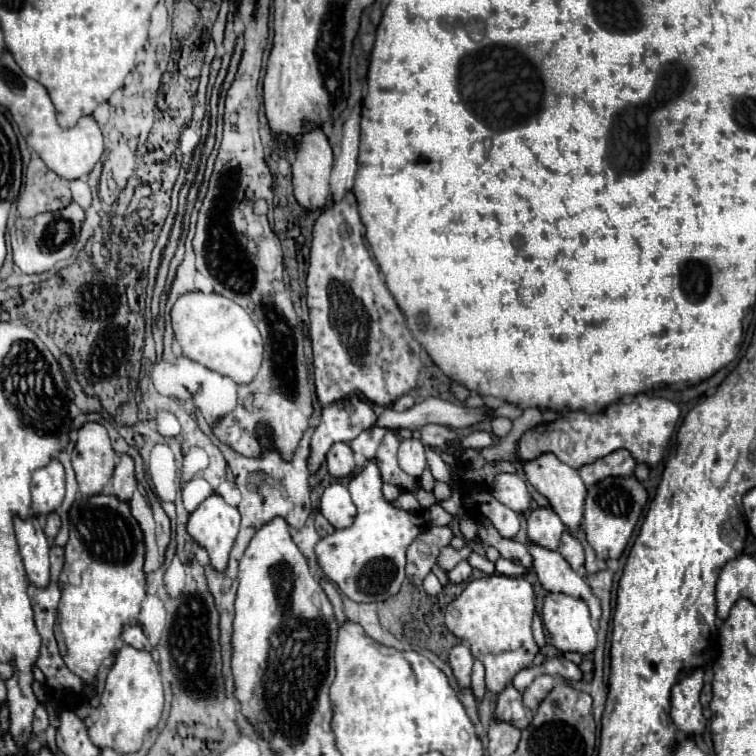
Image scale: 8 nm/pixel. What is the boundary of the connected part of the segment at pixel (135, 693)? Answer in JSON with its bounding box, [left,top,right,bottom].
[89,645,163,755]

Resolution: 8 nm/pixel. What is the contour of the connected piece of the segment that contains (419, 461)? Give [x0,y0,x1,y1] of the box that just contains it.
[399,439,427,477]

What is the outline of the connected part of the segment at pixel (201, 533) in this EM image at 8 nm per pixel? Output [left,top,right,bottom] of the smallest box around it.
[187,493,239,571]

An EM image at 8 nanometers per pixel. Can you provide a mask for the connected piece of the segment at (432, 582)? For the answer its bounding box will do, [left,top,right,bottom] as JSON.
[423,573,441,595]

